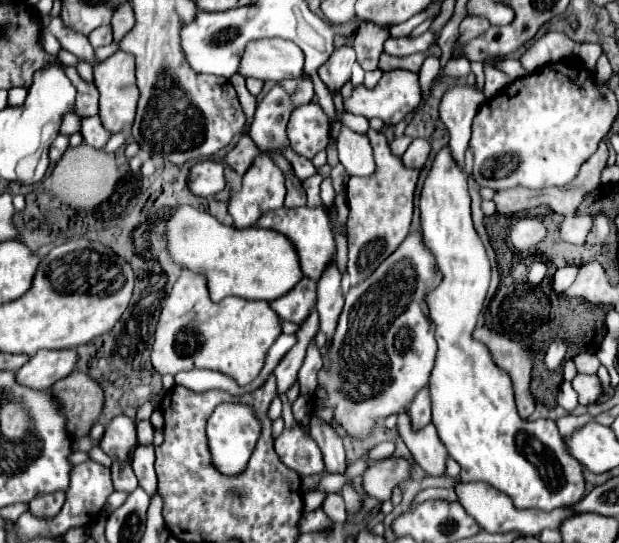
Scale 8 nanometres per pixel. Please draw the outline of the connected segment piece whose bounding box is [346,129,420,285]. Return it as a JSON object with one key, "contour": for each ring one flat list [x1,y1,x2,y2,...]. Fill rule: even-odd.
{"contour":[[368,129,368,139,374,149,378,171,374,177,350,177,346,185,348,197,348,275,350,283,356,285,368,279,374,269,392,255,398,245,410,233,410,221,414,211,414,191,420,177,420,169,402,167,402,159,390,151,388,139,382,131]]}

